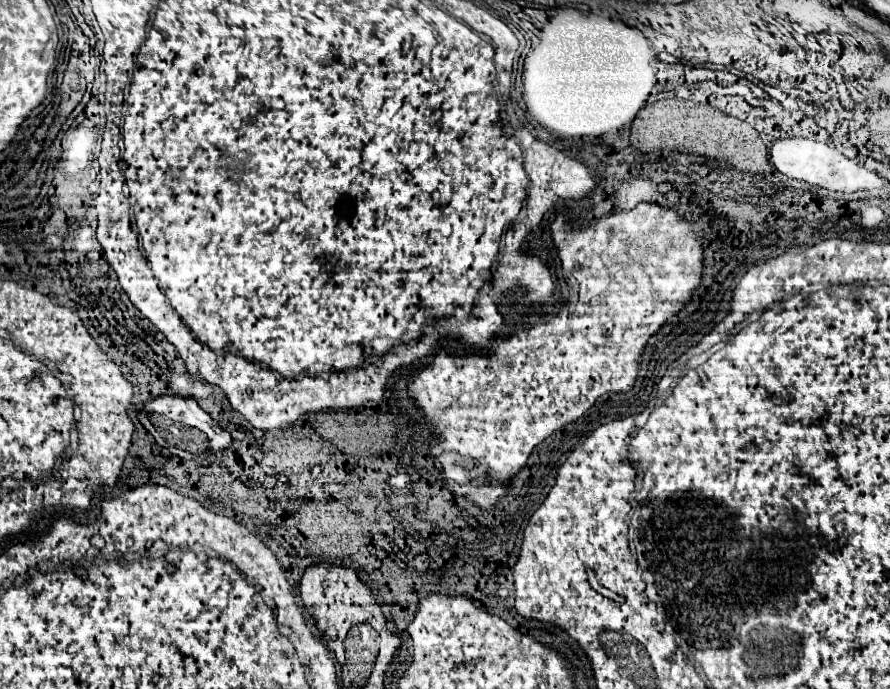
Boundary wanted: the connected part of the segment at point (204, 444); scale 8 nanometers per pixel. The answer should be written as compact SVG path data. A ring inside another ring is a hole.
M158 396L146 404L142 412L138 412L140 422L146 426L146 430L156 438L156 442L170 450L170 454L182 458L182 460L192 460L198 458L206 452L220 452L232 446L232 436L220 428L220 424L204 412L194 398L180 398L180 396ZM146 410L146 416L144 416Z

